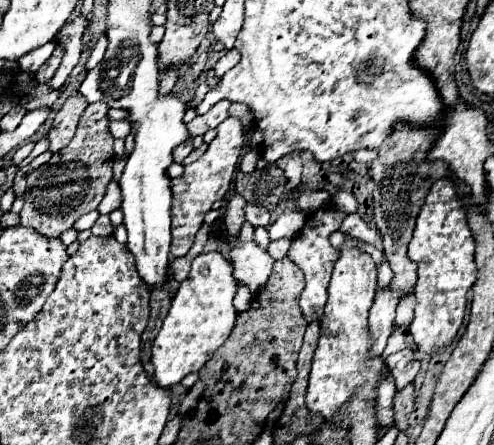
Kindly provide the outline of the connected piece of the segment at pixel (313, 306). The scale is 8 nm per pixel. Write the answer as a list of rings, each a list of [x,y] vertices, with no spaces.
[[[326,203],[320,209],[310,211],[306,215],[306,225],[292,239],[292,245],[290,245],[290,251],[288,251],[288,259],[294,261],[304,271],[304,277],[306,277],[306,287],[304,287],[304,291],[300,295],[300,309],[304,313],[306,323],[320,321],[322,315],[324,315],[324,305],[328,301],[328,281],[332,277],[332,269],[334,269],[336,257],[338,257],[338,251],[330,245],[328,237],[334,231],[340,229],[340,225],[342,225],[342,221],[344,221],[346,215],[348,213],[338,211],[332,203]]]

